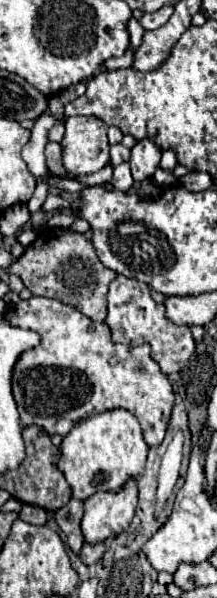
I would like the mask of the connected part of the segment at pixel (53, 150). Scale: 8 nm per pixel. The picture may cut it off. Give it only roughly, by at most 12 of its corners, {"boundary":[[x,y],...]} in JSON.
{"boundary":[[49,143],[45,149],[51,173],[65,175],[61,167],[61,145]]}

